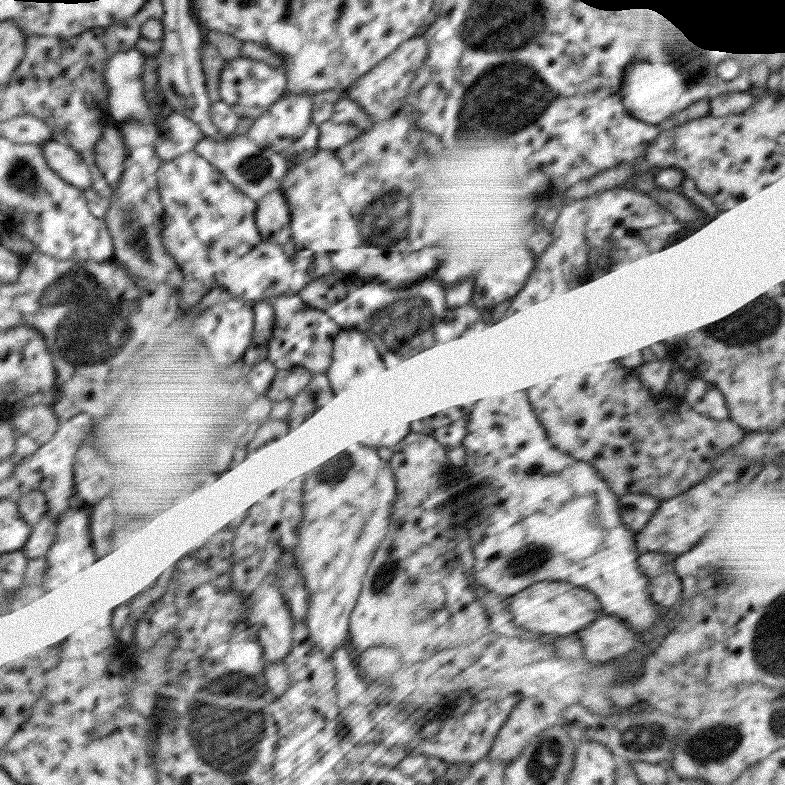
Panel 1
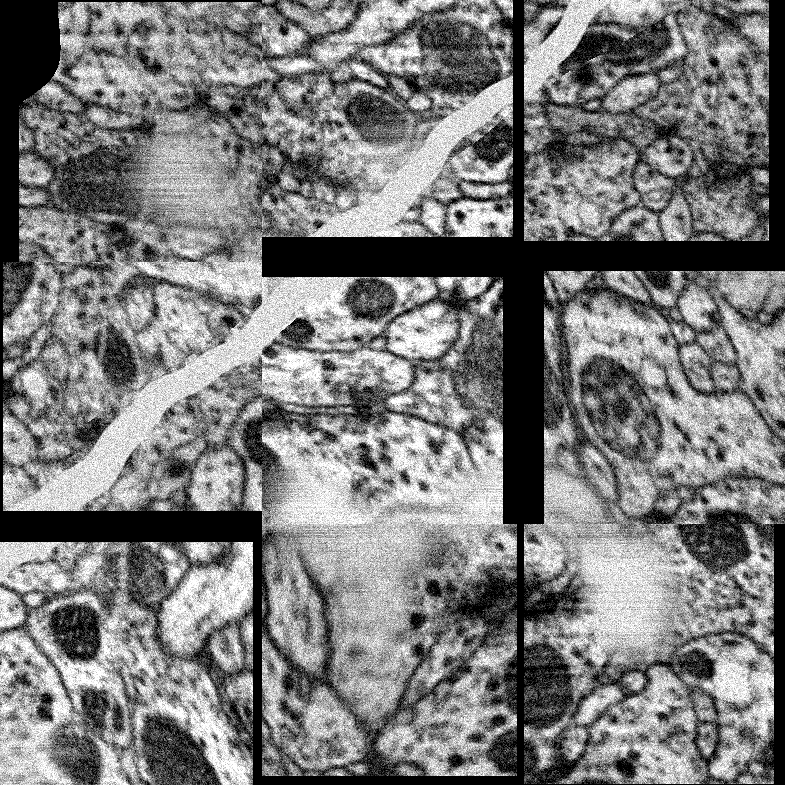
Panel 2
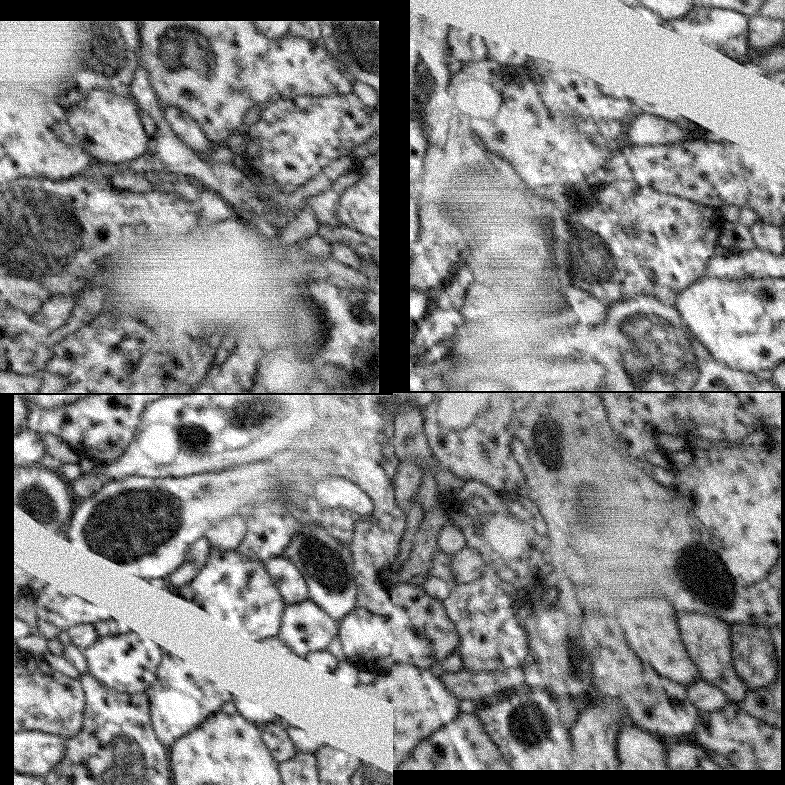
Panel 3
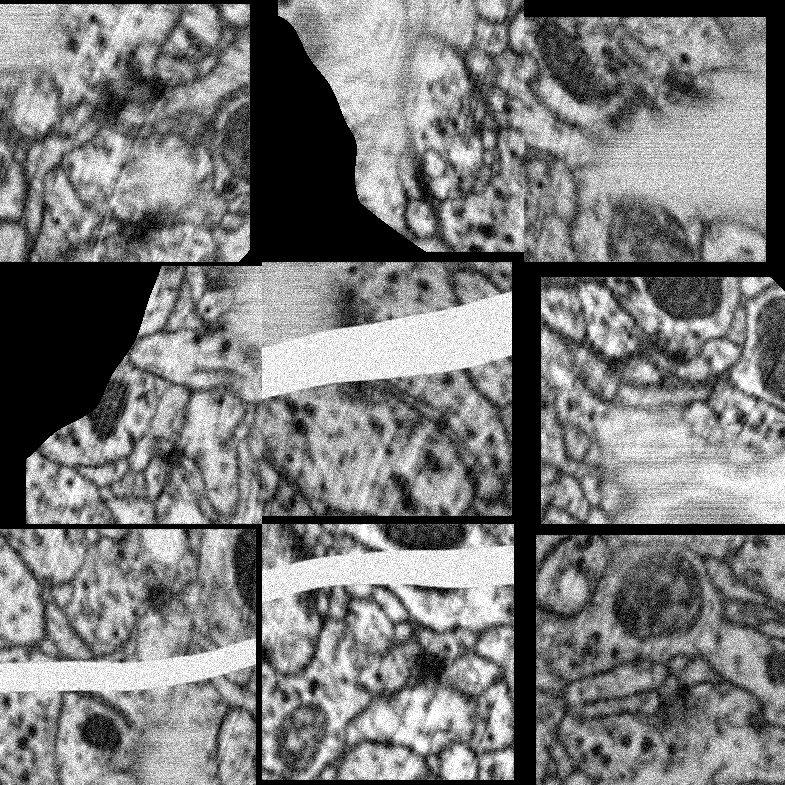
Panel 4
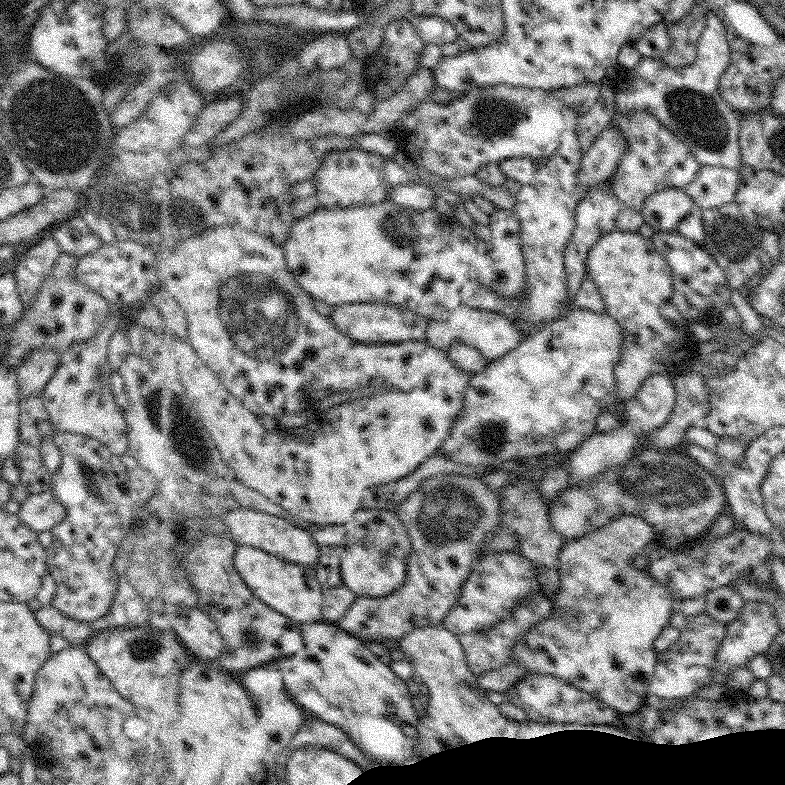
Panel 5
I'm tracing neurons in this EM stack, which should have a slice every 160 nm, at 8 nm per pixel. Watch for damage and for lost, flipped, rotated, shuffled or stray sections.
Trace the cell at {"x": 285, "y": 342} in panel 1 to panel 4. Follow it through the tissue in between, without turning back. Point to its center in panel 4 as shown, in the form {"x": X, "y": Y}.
{"x": 373, "y": 631}

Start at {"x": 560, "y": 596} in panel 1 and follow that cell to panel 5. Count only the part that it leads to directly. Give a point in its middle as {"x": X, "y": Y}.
{"x": 295, "y": 591}

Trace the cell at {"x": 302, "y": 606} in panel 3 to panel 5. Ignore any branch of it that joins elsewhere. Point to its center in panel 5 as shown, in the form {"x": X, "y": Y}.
{"x": 716, "y": 186}

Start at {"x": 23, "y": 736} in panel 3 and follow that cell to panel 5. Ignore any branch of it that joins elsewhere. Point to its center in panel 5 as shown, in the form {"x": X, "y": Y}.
{"x": 377, "y": 323}

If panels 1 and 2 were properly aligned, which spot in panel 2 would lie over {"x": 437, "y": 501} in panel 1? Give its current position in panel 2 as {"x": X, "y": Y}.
{"x": 327, "y": 393}

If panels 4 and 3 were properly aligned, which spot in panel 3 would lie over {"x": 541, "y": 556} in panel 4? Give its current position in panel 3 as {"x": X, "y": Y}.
{"x": 719, "y": 665}

